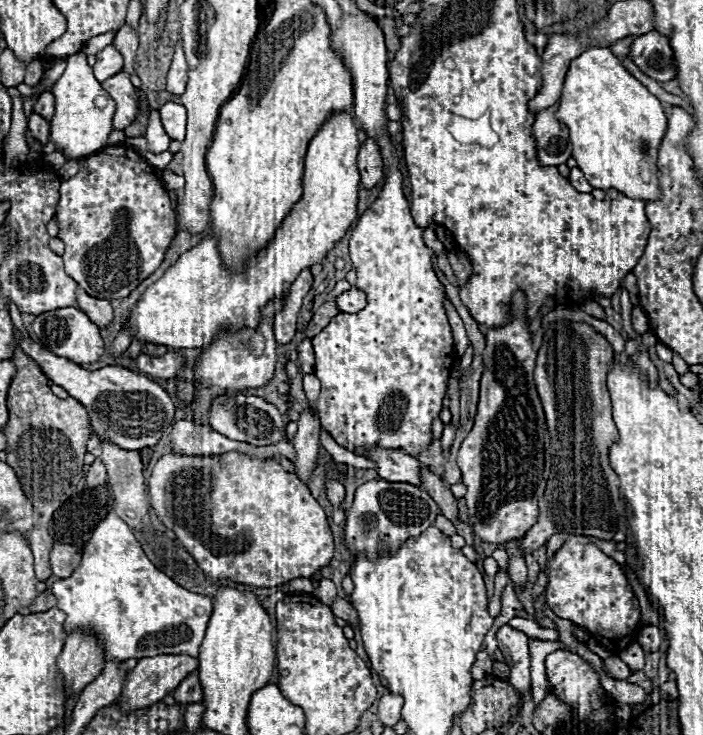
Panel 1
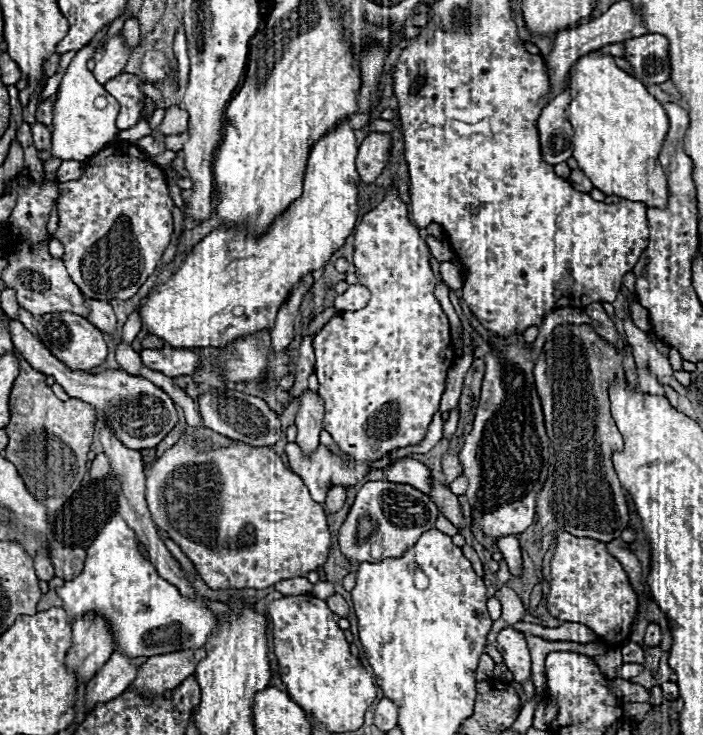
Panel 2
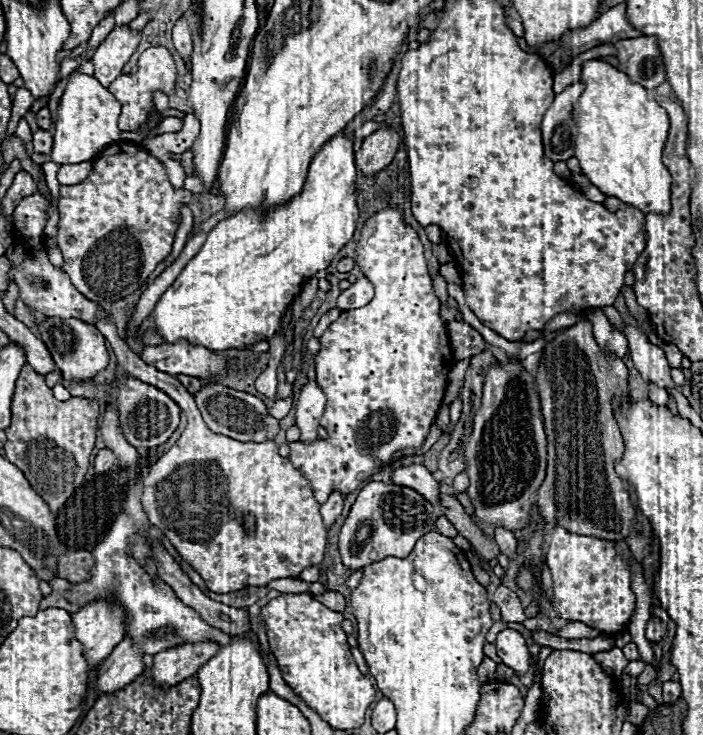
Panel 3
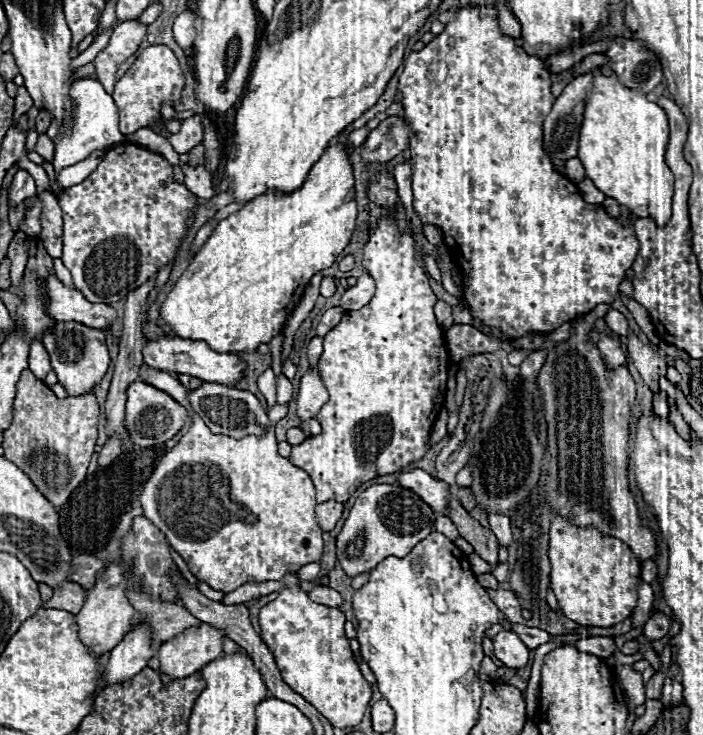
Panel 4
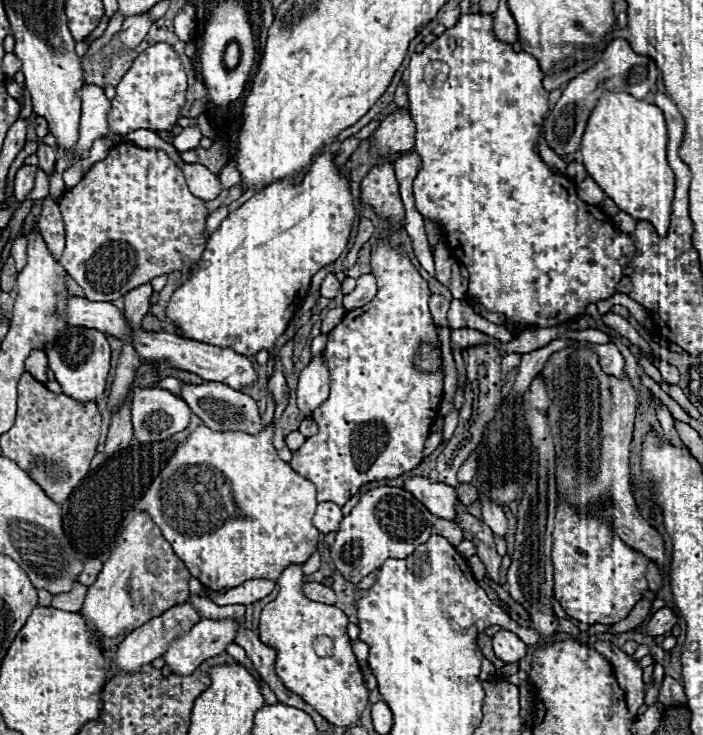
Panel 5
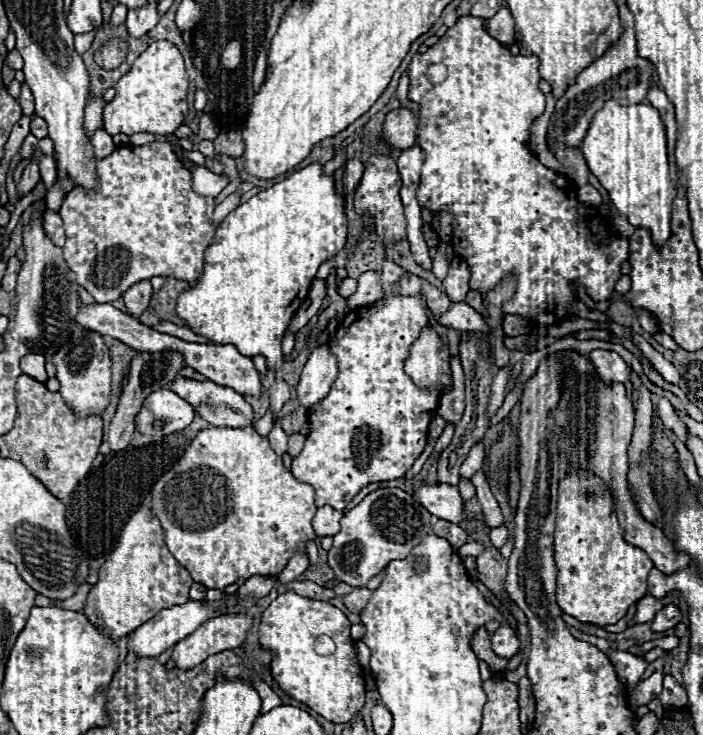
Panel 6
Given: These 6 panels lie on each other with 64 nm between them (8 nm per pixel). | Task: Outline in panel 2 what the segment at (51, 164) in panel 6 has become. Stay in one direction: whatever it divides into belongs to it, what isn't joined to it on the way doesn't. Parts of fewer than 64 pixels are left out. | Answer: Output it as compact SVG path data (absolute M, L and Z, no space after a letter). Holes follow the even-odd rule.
M34 122L30 128L32 128L32 136L34 136L34 146L38 150L50 148L50 136L52 136L50 128L46 124L42 124L42 122Z

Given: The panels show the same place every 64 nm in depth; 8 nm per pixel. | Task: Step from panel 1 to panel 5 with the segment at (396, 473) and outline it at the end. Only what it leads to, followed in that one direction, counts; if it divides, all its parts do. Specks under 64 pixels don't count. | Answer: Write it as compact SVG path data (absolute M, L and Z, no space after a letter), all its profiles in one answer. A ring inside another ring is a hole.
M412 476L404 480L404 488L410 490L434 516L454 520L454 504L458 498L452 486L444 482L430 482L426 476Z

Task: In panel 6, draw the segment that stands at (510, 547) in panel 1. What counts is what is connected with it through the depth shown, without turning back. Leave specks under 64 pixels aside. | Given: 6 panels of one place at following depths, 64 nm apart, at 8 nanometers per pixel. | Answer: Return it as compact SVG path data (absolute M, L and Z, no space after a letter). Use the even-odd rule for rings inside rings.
M476 472L476 474L472 476L472 484L476 486L476 492L478 492L476 498L478 498L480 504L482 504L482 514L484 514L486 526L490 526L490 528L500 528L500 526L504 526L502 510L500 510L496 498L492 496L492 492L490 492L490 488L488 488L484 474L482 474L482 472Z

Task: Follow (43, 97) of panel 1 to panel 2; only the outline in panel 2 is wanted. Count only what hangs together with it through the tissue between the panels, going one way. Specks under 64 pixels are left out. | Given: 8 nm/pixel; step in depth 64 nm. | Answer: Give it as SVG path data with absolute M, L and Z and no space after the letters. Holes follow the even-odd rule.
M46 98L44 102L38 104L38 112L36 112L36 120L50 126L52 124L52 102L50 98Z

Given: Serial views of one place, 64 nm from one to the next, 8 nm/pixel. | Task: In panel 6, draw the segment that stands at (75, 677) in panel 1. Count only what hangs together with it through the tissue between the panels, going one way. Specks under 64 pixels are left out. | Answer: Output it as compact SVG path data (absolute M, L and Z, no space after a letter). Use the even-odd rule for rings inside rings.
M144 506L136 514L132 514L128 524L124 526L118 546L102 564L100 578L92 586L82 612L108 638L118 642L120 638L126 638L138 626L154 618L160 610L176 604L186 604L190 600L190 584L192 578L188 570L178 564L178 560L164 544L164 530L160 522L152 516L150 506Z

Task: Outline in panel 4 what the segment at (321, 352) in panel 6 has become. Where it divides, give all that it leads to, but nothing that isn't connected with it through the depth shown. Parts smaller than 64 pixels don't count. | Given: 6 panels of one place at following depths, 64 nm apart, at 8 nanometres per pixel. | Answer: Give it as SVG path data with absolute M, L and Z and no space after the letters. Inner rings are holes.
M306 370L306 374L302 376L300 382L300 392L298 392L298 408L296 414L300 418L300 422L308 422L312 418L316 418L316 414L320 412L320 408L328 402L328 394L326 388L322 386L322 380L318 376L318 370Z

